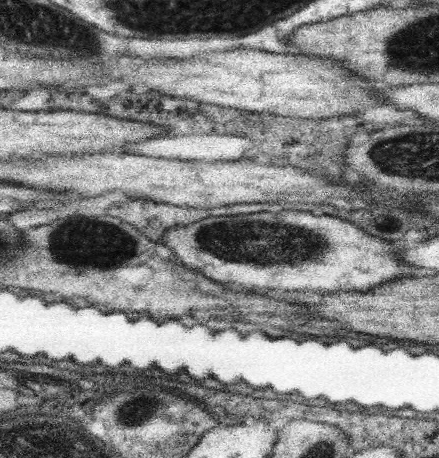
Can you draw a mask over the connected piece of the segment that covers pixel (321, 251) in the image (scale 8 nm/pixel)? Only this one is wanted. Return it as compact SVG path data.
M259 209L257 213L211 216L202 219L201 221L190 223L189 225L175 226L164 235L162 247L164 252L170 256L171 259L180 262L185 267L196 269L197 271L203 273L203 275L211 277L212 279L222 283L231 281L234 284L239 285L244 290L295 290L300 292L311 290L320 294L333 293L337 290L364 292L367 291L367 289L371 289L371 287L375 287L375 285L379 285L379 283L383 283L383 281L393 281L393 279L399 279L403 277L403 275L413 276L415 274L421 274L421 272L415 269L415 267L412 267L412 265L407 265L406 263L397 261L398 249L393 248L393 246L383 245L381 241L385 240L383 240L383 238L366 234L365 231L361 230L361 228L337 216L327 214L312 215L310 212L298 210L282 210L277 213L263 213L263 211Z

